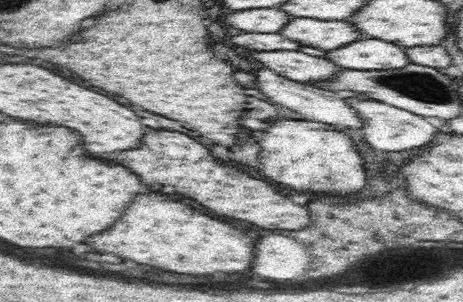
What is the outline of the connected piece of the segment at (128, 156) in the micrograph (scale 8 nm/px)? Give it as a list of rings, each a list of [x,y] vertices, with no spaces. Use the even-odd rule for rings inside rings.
[[[146,130],[146,136],[138,148],[102,158],[130,168],[136,176],[140,176],[142,184],[158,182],[160,186],[172,186],[176,194],[196,200],[216,216],[244,220],[264,230],[298,230],[310,224],[310,216],[304,206],[298,206],[290,202],[290,198],[280,196],[268,182],[250,178],[238,168],[222,166],[214,160],[208,148],[180,132]]]

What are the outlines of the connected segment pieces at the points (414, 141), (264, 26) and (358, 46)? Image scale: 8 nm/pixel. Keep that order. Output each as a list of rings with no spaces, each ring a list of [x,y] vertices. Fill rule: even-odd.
[[[346,96],[345,101],[358,113],[358,118],[363,121],[363,134],[370,148],[382,152],[402,152],[410,148],[420,148],[434,140],[438,128],[428,124],[424,116],[412,114],[406,110],[398,110],[377,100],[355,98]]]
[[[250,8],[224,16],[224,24],[242,32],[280,32],[286,22],[288,16],[274,8]]]
[[[358,40],[328,52],[325,58],[342,70],[392,70],[410,64],[402,48],[384,40]]]

